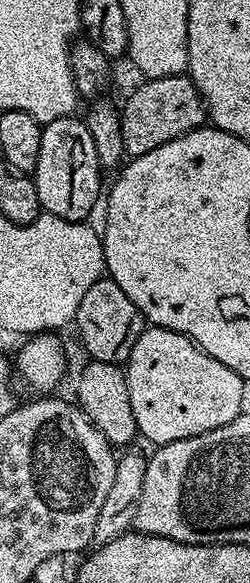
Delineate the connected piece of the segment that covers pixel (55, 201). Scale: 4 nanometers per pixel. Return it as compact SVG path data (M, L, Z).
M76 116L56 119L42 126L42 144L38 148L38 164L34 171L34 181L38 192L38 200L43 213L53 214L62 220L83 223L96 206L96 201L101 201L100 174L102 167L98 160L98 152L94 152L94 140L88 131L87 121L76 119Z

